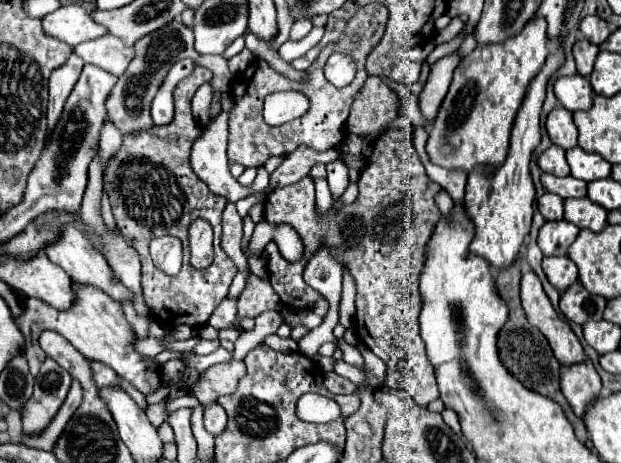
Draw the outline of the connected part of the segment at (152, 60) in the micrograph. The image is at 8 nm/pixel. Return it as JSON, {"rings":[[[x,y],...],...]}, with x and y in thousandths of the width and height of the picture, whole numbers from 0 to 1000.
{"rings":[[[291,39],[279,43],[279,52],[269,52],[266,60],[243,69],[243,78],[227,82],[221,95],[221,121],[211,130],[201,164],[192,168],[192,177],[185,181],[176,216],[172,216],[172,238],[176,238],[176,259],[188,272],[188,281],[205,294],[214,285],[230,285],[246,276],[246,259],[243,259],[243,220],[256,194],[259,173],[266,168],[266,160],[272,156],[272,147],[295,130],[295,125],[308,125],[311,134],[327,125],[324,117],[314,112],[311,104],[311,65],[295,56]]]}

